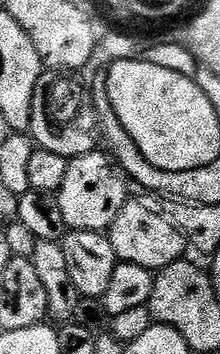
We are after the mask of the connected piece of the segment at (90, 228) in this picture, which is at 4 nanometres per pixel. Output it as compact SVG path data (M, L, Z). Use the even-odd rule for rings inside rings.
M97 150L82 158L68 161L66 178L62 181L56 196L58 206L62 206L62 218L66 218L66 226L74 232L103 232L118 218L118 210L130 198L129 181L114 163L111 155Z

